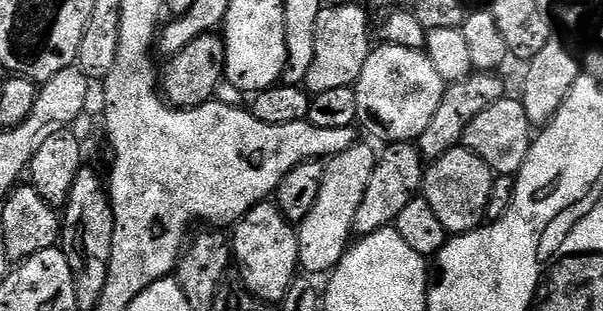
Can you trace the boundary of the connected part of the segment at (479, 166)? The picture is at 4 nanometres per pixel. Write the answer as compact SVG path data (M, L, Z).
M461 147L449 149L425 166L420 193L428 207L432 207L436 219L444 223L447 234L470 233L486 221L488 195L492 195L495 176L480 155L472 155L472 151Z

